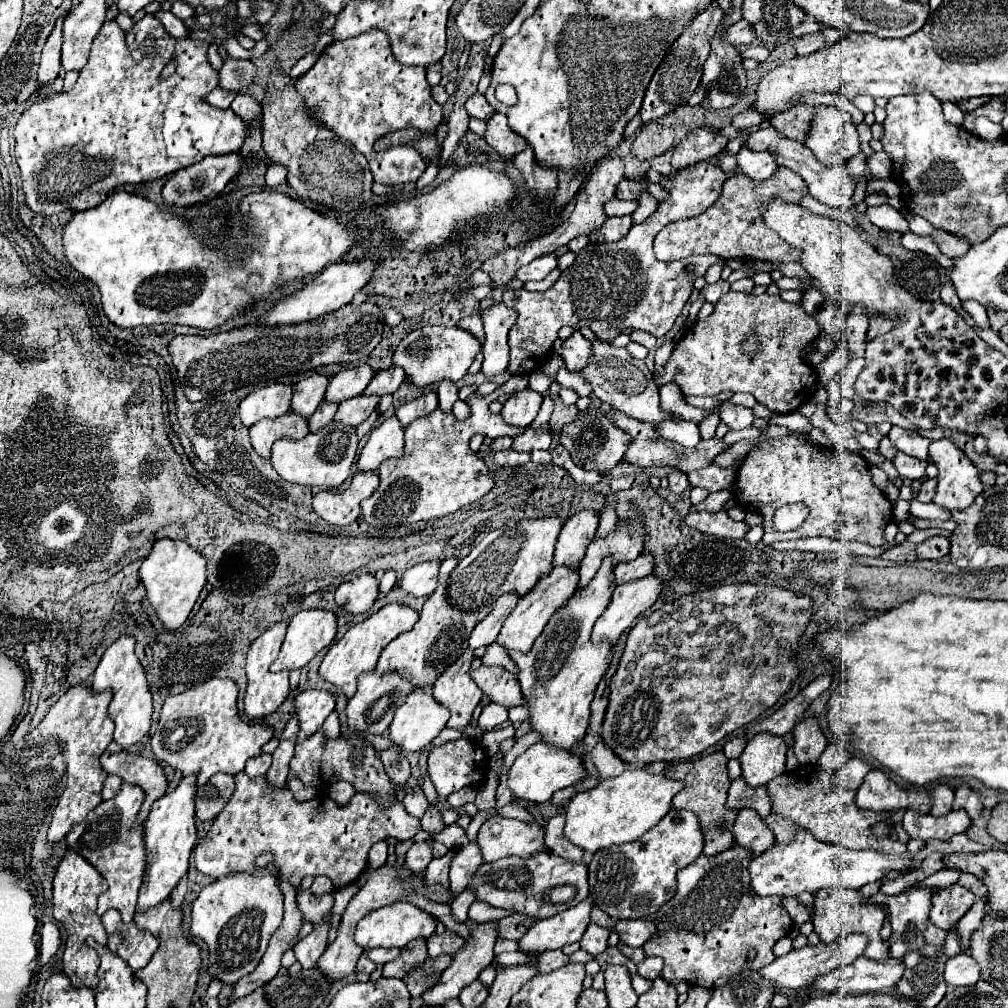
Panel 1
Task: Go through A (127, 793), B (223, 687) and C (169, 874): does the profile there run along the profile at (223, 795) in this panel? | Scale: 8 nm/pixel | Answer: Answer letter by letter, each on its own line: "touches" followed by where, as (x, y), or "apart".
A: apart
B: touches (215, 774)
C: touches (194, 804)

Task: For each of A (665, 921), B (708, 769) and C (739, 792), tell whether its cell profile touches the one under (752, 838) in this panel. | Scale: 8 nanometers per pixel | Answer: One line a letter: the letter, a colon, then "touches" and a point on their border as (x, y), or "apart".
A: touches (747, 848)
B: touches (732, 828)
C: touches (753, 811)

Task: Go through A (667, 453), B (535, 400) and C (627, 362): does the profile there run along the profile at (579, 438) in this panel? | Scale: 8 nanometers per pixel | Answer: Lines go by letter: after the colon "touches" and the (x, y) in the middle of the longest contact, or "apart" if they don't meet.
A: touches (621, 431)
B: apart
C: touches (605, 403)

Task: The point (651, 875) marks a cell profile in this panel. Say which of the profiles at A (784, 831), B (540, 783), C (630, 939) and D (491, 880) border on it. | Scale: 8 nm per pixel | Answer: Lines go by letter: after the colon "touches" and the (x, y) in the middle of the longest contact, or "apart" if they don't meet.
A: apart
B: apart
C: touches (632, 918)
D: touches (587, 881)

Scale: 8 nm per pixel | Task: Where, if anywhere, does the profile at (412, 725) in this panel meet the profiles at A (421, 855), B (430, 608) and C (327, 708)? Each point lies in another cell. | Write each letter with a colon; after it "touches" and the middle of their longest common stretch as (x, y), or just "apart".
A: apart
B: touches (422, 687)
C: apart

